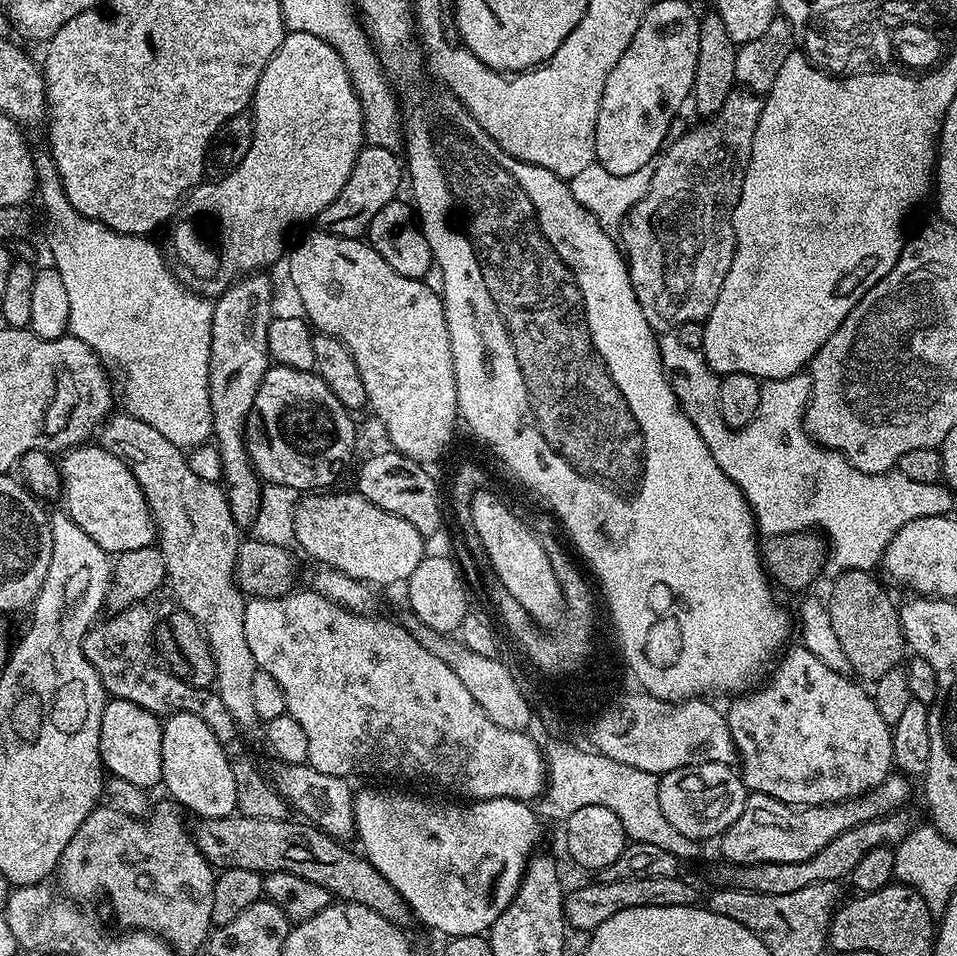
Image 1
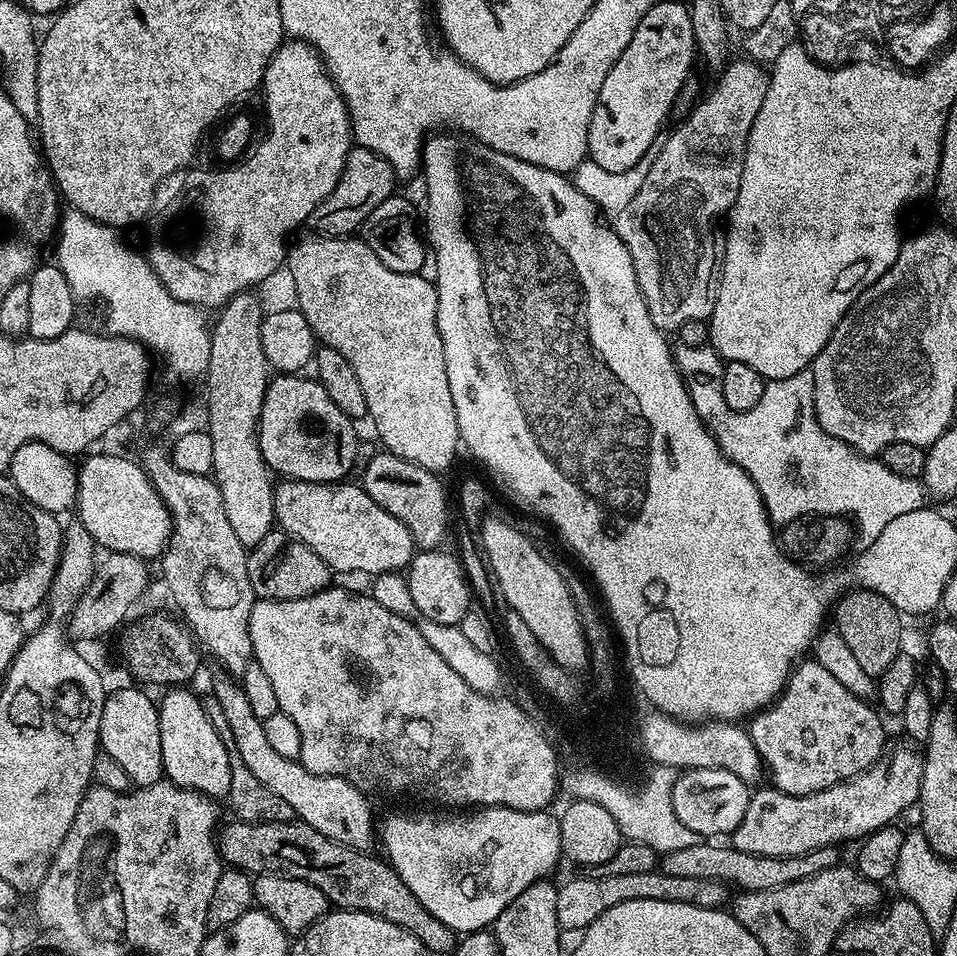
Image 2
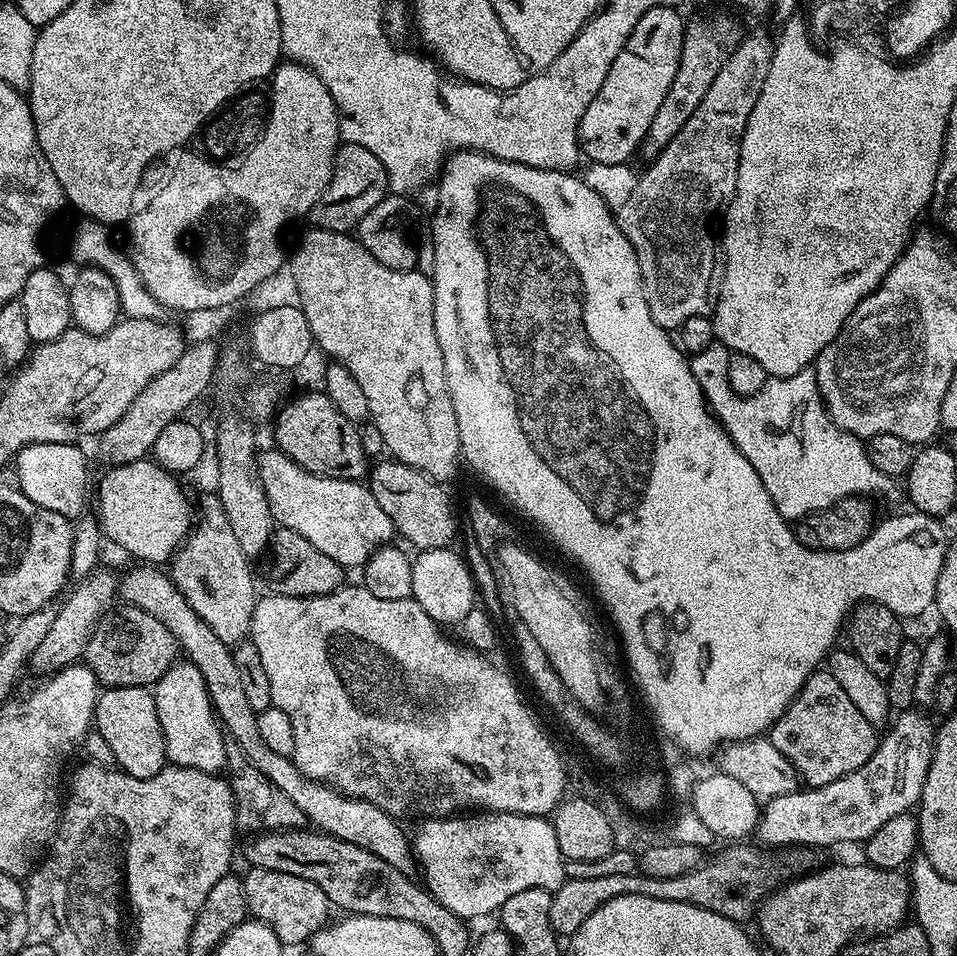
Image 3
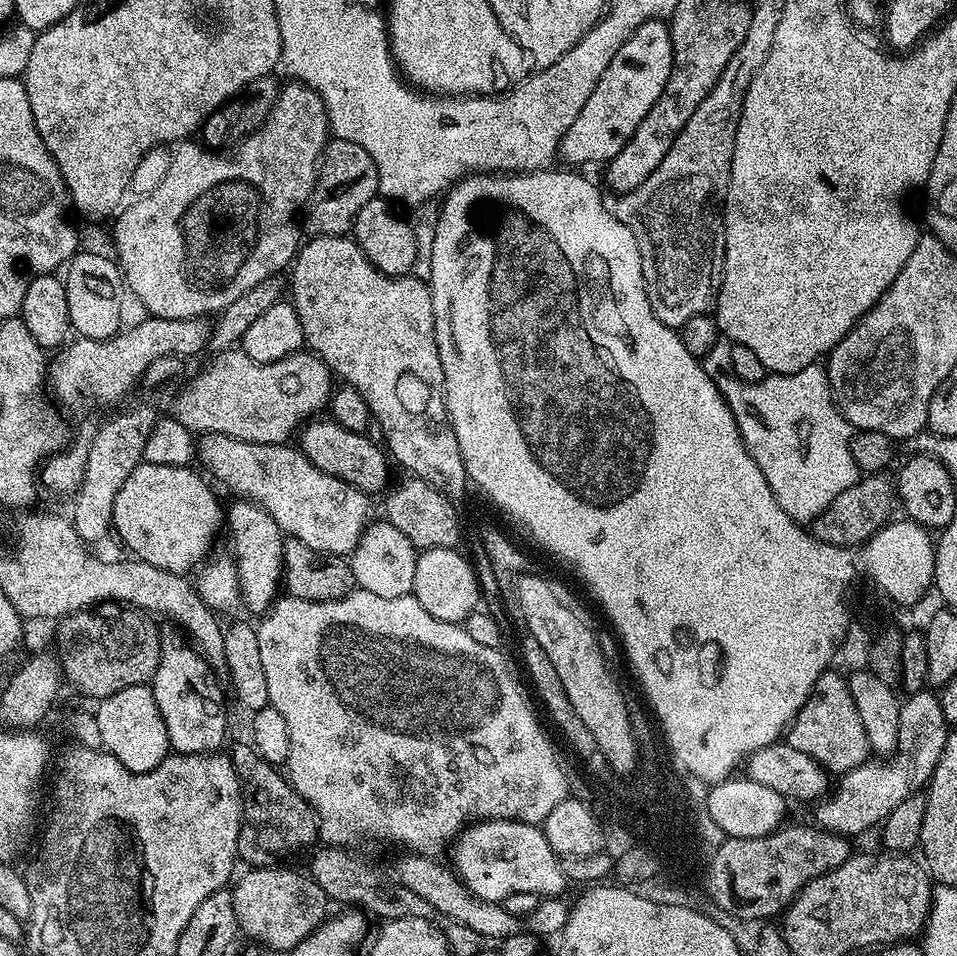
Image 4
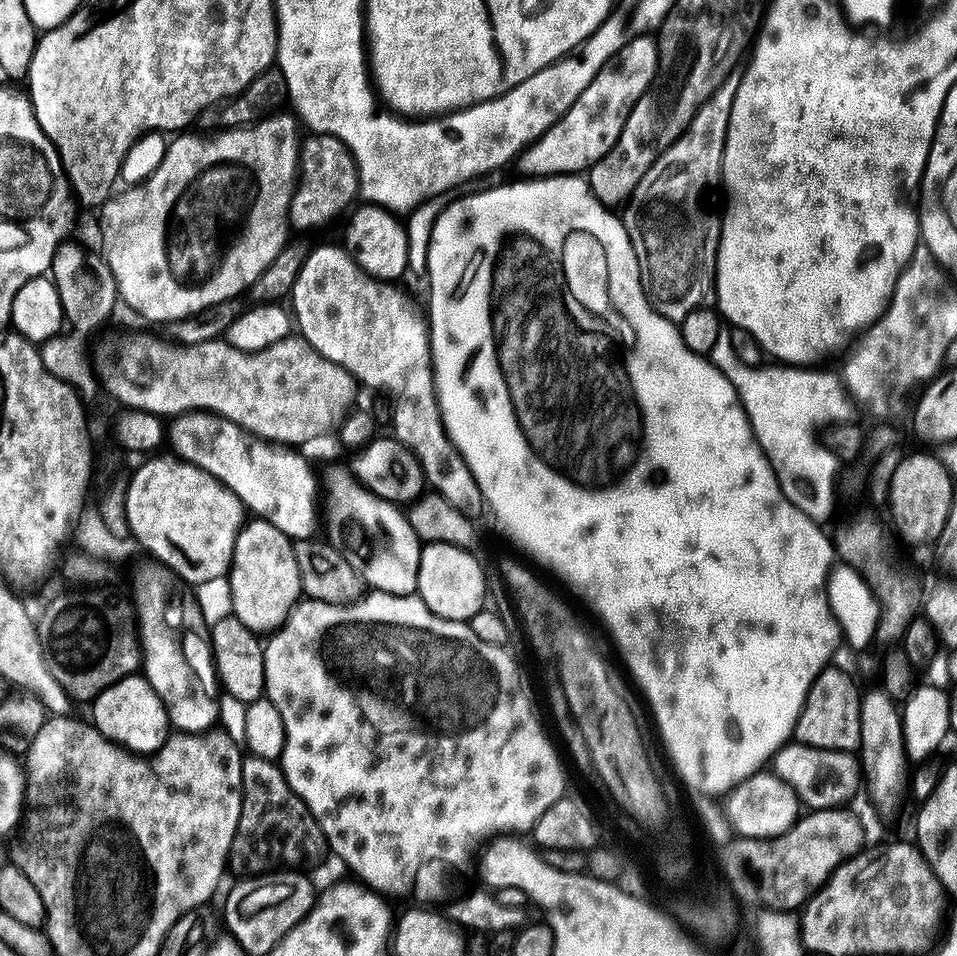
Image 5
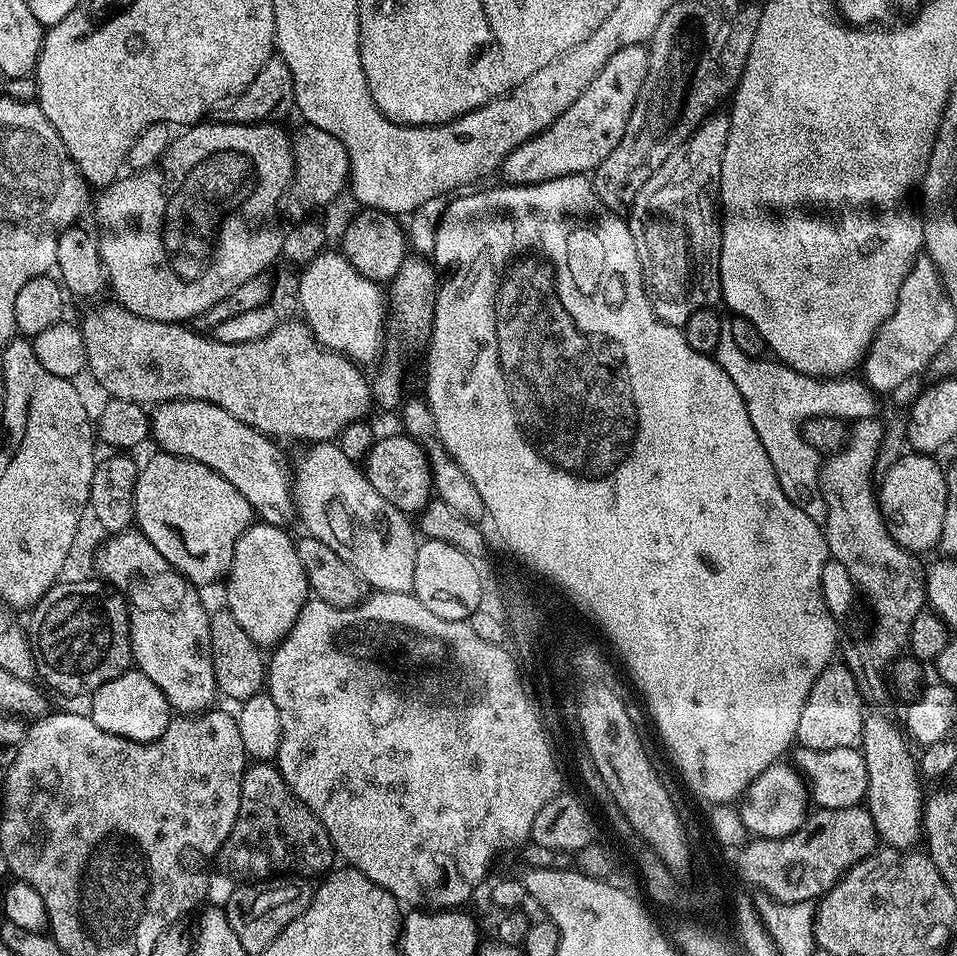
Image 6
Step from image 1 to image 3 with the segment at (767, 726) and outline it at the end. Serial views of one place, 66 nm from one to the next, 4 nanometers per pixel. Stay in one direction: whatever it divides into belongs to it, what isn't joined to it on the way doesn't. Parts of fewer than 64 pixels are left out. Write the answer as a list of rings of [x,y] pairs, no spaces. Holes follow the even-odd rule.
[[[826,670],[813,671],[812,676],[802,686],[802,690],[792,700],[788,707],[776,720],[770,729],[772,745],[796,767],[799,779],[809,788],[826,786],[862,766],[876,753],[878,743],[877,725],[870,723],[865,715],[861,714],[858,706],[850,702],[846,690],[838,686],[838,682]]]

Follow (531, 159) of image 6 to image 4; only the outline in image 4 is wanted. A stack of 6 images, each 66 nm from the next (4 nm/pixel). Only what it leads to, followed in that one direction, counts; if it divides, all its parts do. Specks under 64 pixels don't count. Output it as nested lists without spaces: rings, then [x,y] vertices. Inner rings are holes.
[[[663,19],[647,20],[636,28],[635,34],[622,42],[622,50],[610,58],[606,74],[598,78],[594,94],[586,98],[582,114],[574,118],[574,126],[566,130],[560,139],[559,155],[569,160],[569,165],[600,164],[613,160],[626,146],[626,142],[638,130],[642,118],[658,102],[672,69],[672,43],[668,33],[668,24]]]

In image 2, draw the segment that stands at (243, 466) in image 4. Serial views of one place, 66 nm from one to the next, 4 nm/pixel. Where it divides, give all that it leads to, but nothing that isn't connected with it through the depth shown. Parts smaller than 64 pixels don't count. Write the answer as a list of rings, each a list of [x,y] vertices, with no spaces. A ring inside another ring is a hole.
[[[281,479],[274,488],[274,506],[276,507],[276,524],[287,532],[293,540],[301,540],[318,558],[332,567],[333,573],[369,572],[369,577],[375,578],[381,572],[400,572],[412,563],[414,545],[410,530],[398,522],[370,494],[366,494],[359,483],[337,482],[335,484],[315,484],[301,480]]]

